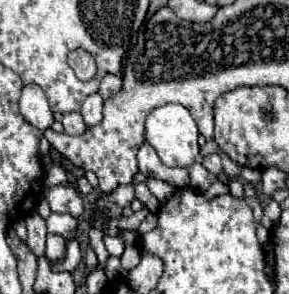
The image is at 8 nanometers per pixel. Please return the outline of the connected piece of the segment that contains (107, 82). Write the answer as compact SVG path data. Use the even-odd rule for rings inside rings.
M107 74L103 76L101 80L101 86L99 86L99 94L103 96L103 100L107 100L109 96L113 96L115 92L121 90L121 76L115 76L115 74Z

